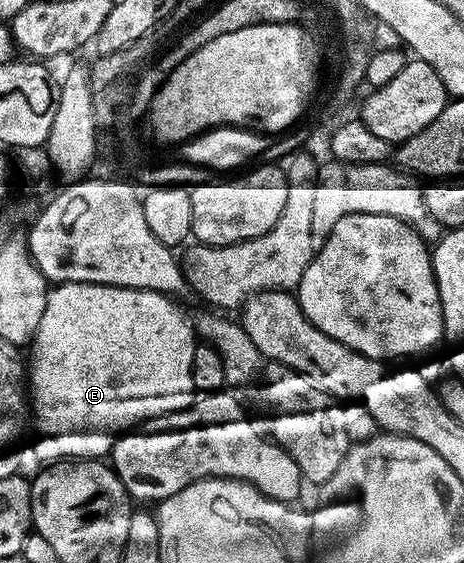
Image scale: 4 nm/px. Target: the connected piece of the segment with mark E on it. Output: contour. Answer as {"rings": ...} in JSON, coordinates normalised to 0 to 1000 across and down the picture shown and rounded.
{"rings":[[[142,503],[121,506],[103,515],[99,552],[91,552],[91,574],[65,615],[69,636],[56,641],[56,684],[65,693],[65,726],[78,732],[78,755],[86,760],[88,776],[78,783],[78,805],[95,822],[119,822],[149,815],[224,815],[241,803],[250,778],[328,746],[332,741],[356,741],[362,734],[381,734],[405,726],[427,700],[418,687],[418,623],[427,600],[416,572],[379,542],[369,526],[330,513],[274,513],[252,506],[205,506],[203,503]]]}

